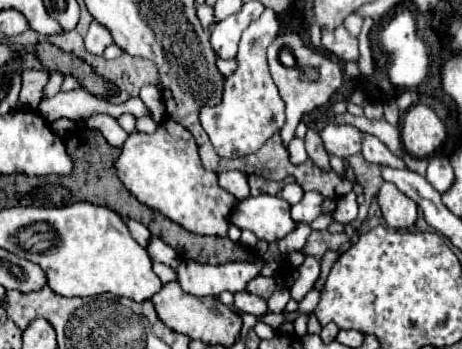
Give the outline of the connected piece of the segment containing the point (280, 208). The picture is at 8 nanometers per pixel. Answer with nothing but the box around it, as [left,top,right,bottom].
[229,195,297,243]

